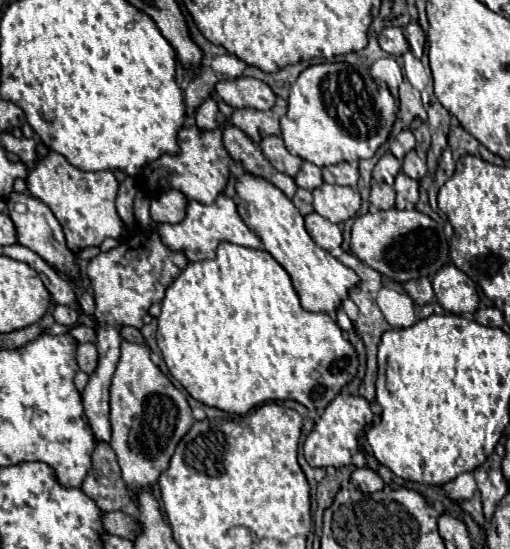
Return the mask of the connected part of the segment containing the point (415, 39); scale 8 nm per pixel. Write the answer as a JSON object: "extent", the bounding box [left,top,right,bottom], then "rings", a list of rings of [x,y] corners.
{"extent":[402,22,426,58],"rings":[[[412,22],[412,24],[404,26],[402,30],[404,30],[406,40],[408,40],[408,42],[410,42],[410,46],[412,46],[414,56],[416,56],[416,58],[422,58],[424,44],[426,44],[426,34],[424,34],[424,30],[420,28],[420,24],[418,24],[418,22]]]}

